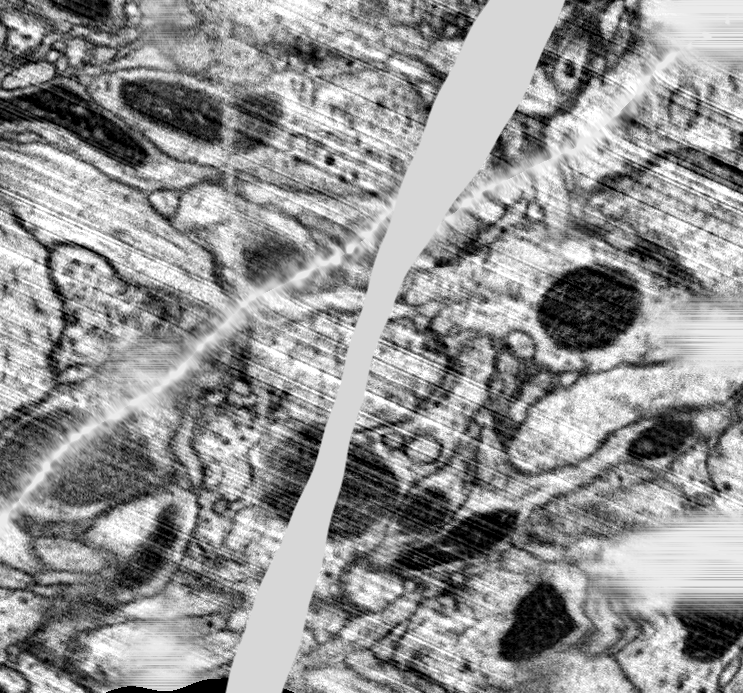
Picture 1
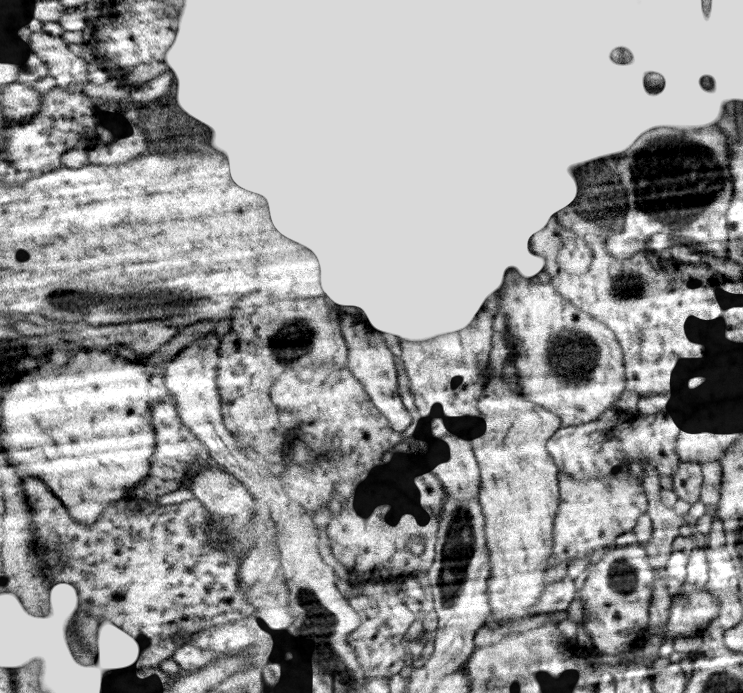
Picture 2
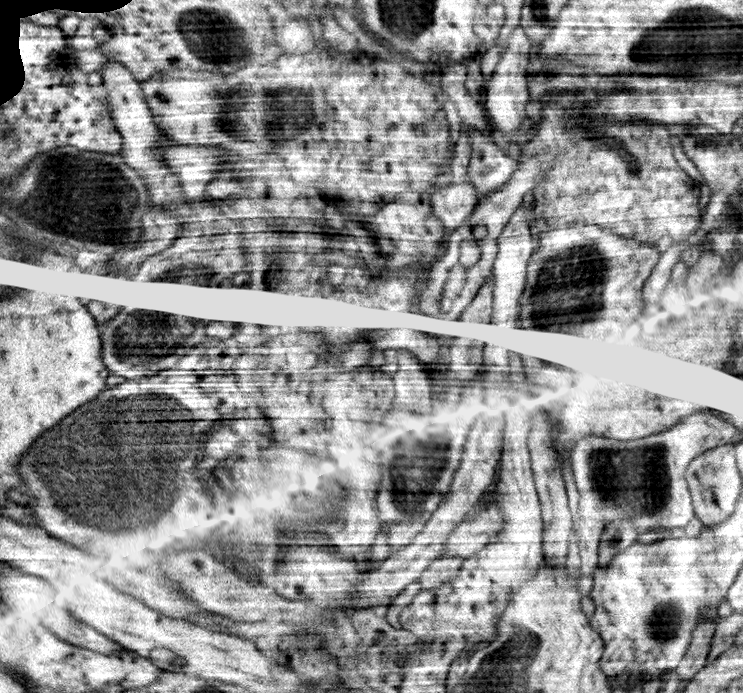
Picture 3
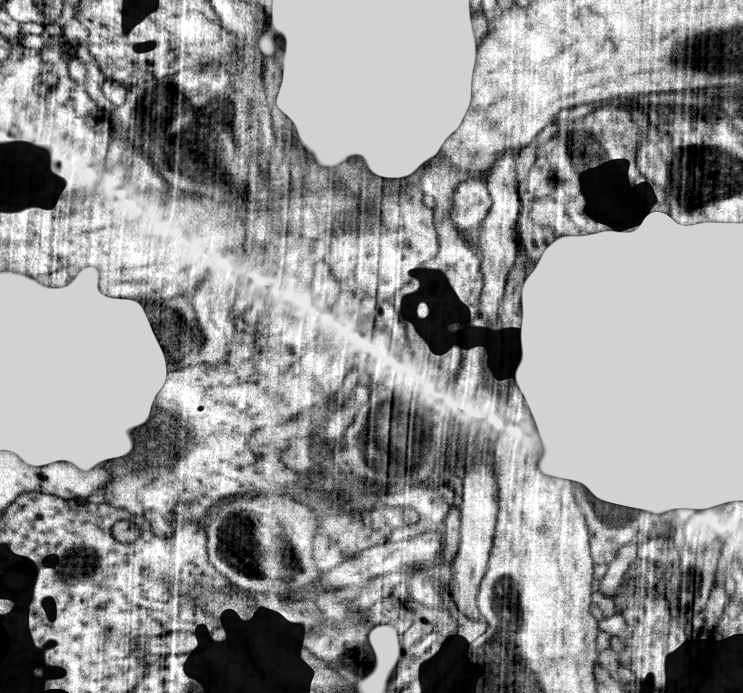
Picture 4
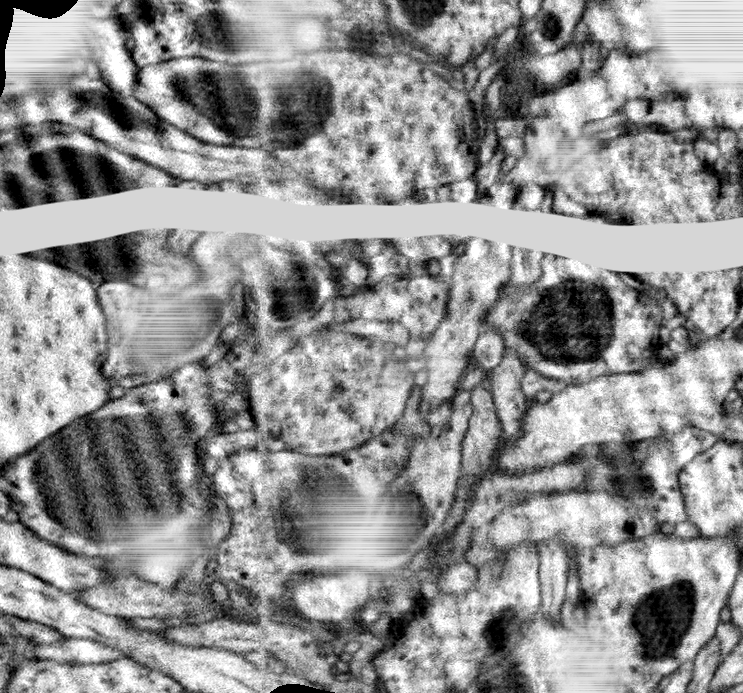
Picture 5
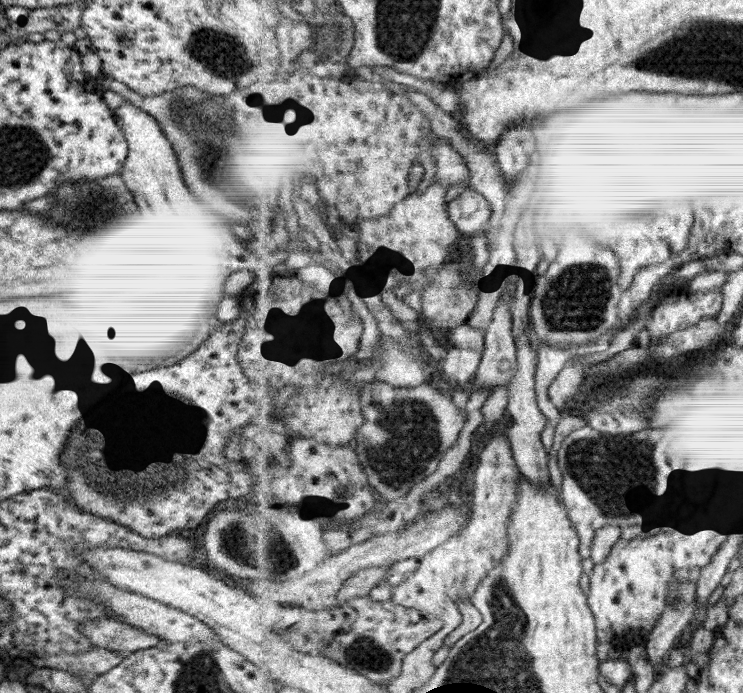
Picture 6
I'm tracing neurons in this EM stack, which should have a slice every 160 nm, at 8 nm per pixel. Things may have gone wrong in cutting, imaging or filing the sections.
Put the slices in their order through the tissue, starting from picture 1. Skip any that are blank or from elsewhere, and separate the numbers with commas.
1, 5, 3, 6, 4, 2

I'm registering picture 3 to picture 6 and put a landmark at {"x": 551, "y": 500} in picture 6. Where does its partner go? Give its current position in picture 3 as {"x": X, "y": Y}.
{"x": 558, "y": 513}

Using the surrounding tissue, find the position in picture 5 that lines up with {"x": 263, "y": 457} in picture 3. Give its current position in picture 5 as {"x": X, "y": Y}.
{"x": 273, "y": 469}

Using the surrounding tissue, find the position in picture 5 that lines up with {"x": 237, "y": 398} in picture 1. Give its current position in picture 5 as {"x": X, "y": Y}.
{"x": 239, "y": 429}

